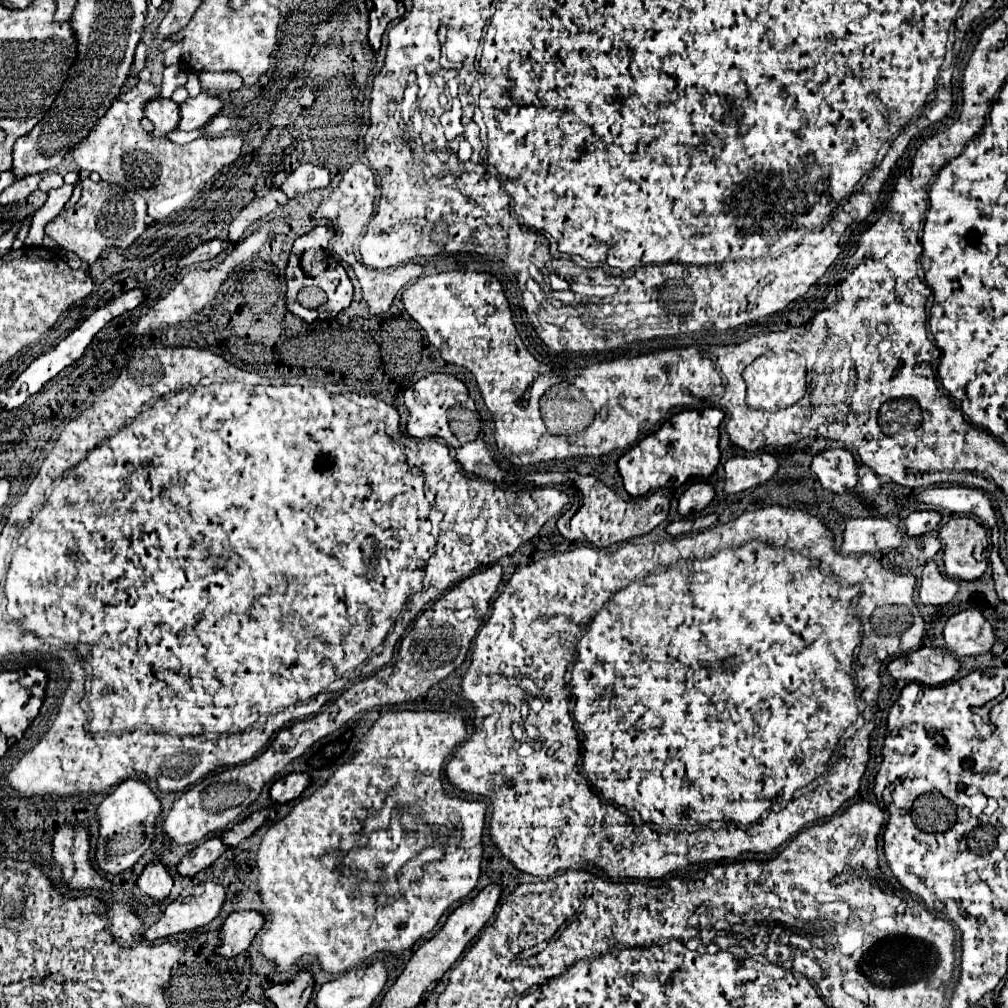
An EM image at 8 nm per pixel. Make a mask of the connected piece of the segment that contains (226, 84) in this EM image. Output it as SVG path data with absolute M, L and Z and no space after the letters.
M201 72L199 82L203 88L217 92L231 92L243 88L243 80L235 72Z

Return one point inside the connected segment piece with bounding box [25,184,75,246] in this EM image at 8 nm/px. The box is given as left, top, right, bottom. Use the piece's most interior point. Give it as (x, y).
(57, 198)

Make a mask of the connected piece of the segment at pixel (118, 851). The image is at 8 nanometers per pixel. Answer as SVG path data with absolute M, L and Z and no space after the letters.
M137 778L121 782L115 788L115 792L111 792L97 808L101 828L99 828L99 842L97 842L95 856L97 856L99 868L109 874L119 874L119 872L129 870L151 846L151 842L153 842L151 824L155 824L161 810L163 810L161 800L151 790L149 784L145 784L143 780L137 780Z

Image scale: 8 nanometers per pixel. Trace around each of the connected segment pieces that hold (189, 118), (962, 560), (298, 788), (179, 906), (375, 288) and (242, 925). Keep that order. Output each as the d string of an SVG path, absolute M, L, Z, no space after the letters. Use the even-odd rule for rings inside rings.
M201 92L197 98L187 98L181 104L181 122L179 130L197 130L203 128L219 110L223 102L217 96Z
M951 518L939 530L939 540L945 542L945 570L949 578L955 580L977 580L987 568L987 532L985 528L969 518ZM969 576L969 578L957 578ZM977 576L977 578L975 578Z
M293 772L293 774L279 778L271 786L271 798L279 804L285 804L285 802L299 798L307 786L311 786L311 776L303 772Z
M203 882L193 888L185 888L177 900L173 900L161 920L147 928L143 934L145 940L169 938L179 932L191 932L209 924L221 912L225 902L225 888L215 882Z
M357 264L353 270L355 270L357 280L361 284L363 300L365 300L369 314L373 318L383 318L389 312L397 292L405 284L409 284L411 280L415 280L423 274L421 264L403 264L389 274L371 270L371 268L361 266L361 264Z
M255 910L233 912L221 928L223 944L217 948L217 954L231 958L245 952L251 946L255 934L263 928L263 924L265 924L265 916Z

